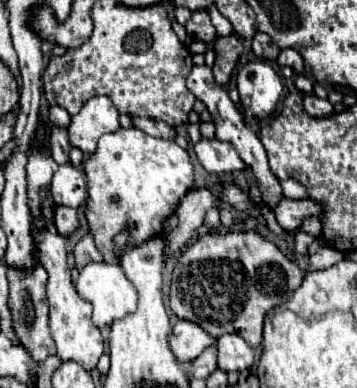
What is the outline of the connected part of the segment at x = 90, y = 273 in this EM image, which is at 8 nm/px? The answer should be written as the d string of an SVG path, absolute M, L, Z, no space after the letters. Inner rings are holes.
M91 262L87 264L77 280L77 292L81 298L93 304L93 324L97 328L111 326L115 320L125 318L133 310L137 310L137 288L125 278L125 272L119 264L105 264L105 262Z

